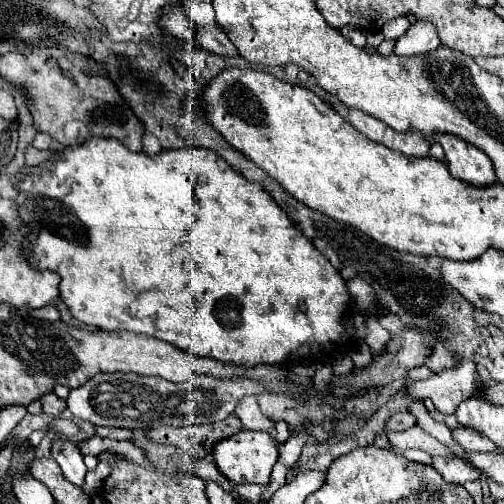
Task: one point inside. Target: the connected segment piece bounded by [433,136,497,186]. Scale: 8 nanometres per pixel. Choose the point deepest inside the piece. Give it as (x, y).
(467, 163)

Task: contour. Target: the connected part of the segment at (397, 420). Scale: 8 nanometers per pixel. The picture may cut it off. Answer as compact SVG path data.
M397 412L387 420L387 430L407 430L417 424L417 418L409 412Z

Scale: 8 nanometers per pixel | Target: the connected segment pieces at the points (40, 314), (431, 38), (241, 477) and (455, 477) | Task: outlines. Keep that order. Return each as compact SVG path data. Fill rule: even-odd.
M53 304L43 306L43 308L39 308L39 310L31 310L29 314L31 314L31 316L37 316L37 318L41 318L41 320L49 320L49 322L61 320L61 314L59 314L59 310L57 310Z
M415 22L407 28L407 32L397 40L395 54L397 56L415 56L415 54L427 54L439 48L439 36L433 24L429 22Z
M241 430L237 436L231 436L229 440L221 440L221 444L215 444L215 464L219 470L233 482L233 484L269 484L271 468L275 466L279 458L277 442L269 432L261 430Z
M433 458L433 468L441 472L441 476L451 484L465 484L469 480L479 480L481 472L473 470L467 462L461 458Z

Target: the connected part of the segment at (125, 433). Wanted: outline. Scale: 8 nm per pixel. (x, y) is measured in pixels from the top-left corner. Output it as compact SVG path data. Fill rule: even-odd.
M95 428L95 436L101 438L115 438L115 440L129 440L131 432L123 428Z

